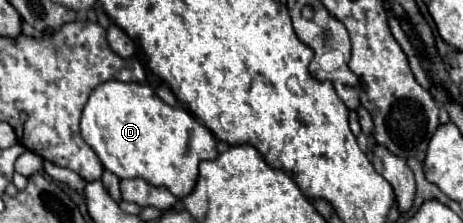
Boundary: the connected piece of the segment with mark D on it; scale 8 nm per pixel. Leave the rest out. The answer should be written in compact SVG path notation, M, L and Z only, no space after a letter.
M109 80L99 84L85 104L81 116L81 136L95 150L101 164L119 178L143 178L153 186L165 186L177 198L187 196L197 182L197 166L203 160L217 158L215 136L191 112L165 104L147 84Z

